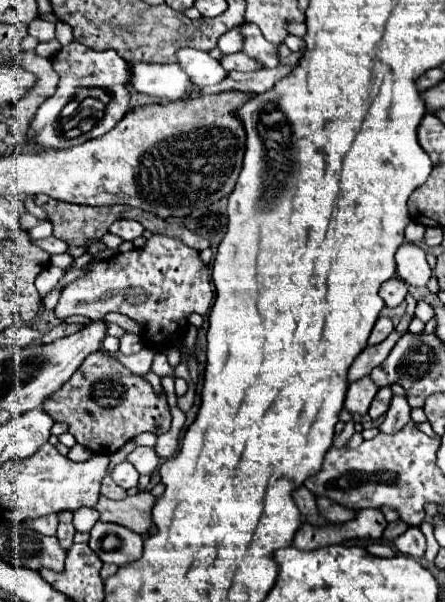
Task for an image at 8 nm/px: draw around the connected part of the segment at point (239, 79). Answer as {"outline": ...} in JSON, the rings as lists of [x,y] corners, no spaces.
{"outline":[[[273,67],[273,69],[259,69],[259,71],[251,71],[251,73],[239,73],[239,71],[231,71],[229,77],[225,81],[221,81],[219,85],[213,87],[203,87],[203,93],[223,93],[223,91],[239,91],[245,95],[259,95],[269,91],[275,81],[279,81],[281,77],[285,77],[289,71],[293,71],[291,67]]]}

